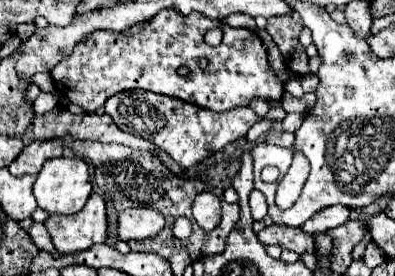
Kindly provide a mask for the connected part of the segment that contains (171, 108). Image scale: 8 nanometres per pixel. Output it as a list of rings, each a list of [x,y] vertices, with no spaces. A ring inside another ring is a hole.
[[[132,89],[114,95],[106,101],[104,109],[122,131],[140,135],[142,139],[156,143],[182,169],[188,169],[200,159],[206,159],[208,155],[220,151],[224,145],[242,139],[248,129],[258,121],[256,113],[250,107],[234,107],[224,113],[216,113],[206,107],[198,107],[194,103],[186,103],[182,99],[158,95],[144,89]]]

